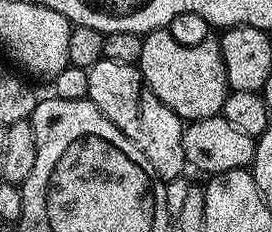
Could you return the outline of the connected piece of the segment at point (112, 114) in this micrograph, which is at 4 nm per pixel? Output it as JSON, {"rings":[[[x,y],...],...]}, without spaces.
{"rings":[[[102,58],[97,64],[93,64],[86,70],[89,76],[89,92],[87,98],[102,114],[110,120],[141,152],[145,152],[145,160],[153,164],[153,172],[163,179],[164,183],[172,182],[174,178],[184,177],[188,169],[185,148],[183,147],[183,127],[184,119],[178,118],[171,109],[158,98],[149,88],[149,84],[143,78],[143,73],[139,71],[138,65],[130,66],[129,64],[117,64],[117,60]]]}

